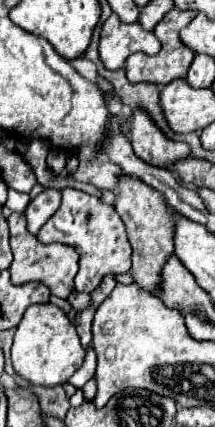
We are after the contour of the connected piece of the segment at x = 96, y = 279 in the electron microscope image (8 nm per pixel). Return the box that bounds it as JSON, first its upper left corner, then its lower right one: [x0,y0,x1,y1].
[37,188,131,294]

